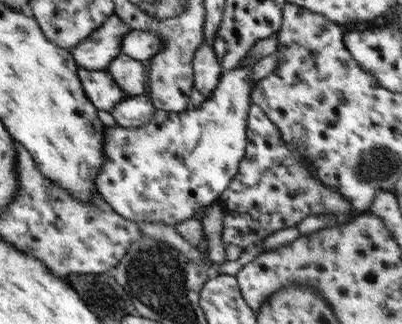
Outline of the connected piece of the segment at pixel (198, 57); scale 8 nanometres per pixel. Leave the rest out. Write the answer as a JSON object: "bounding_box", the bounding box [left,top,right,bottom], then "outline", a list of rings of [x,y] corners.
{"bounding_box":[195,43,223,100],"outline":[[[201,43],[195,54],[195,90],[200,90],[209,100],[223,72],[215,49],[209,43]]]}

